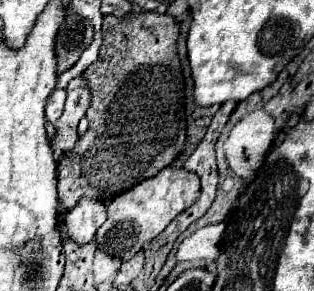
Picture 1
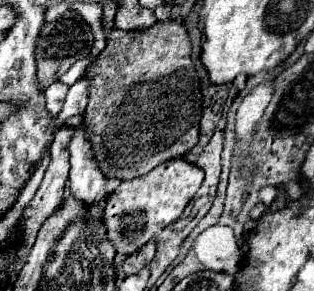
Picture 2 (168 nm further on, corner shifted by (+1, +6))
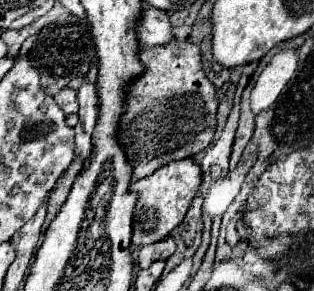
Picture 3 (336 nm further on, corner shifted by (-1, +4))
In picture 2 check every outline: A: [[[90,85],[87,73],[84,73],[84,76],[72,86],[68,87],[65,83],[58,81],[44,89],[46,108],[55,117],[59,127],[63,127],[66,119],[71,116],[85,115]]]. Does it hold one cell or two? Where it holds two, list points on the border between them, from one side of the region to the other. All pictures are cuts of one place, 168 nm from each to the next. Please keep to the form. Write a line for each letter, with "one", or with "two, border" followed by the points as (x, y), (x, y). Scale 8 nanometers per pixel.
A: two, border (69, 87), (60, 112), (54, 116)

